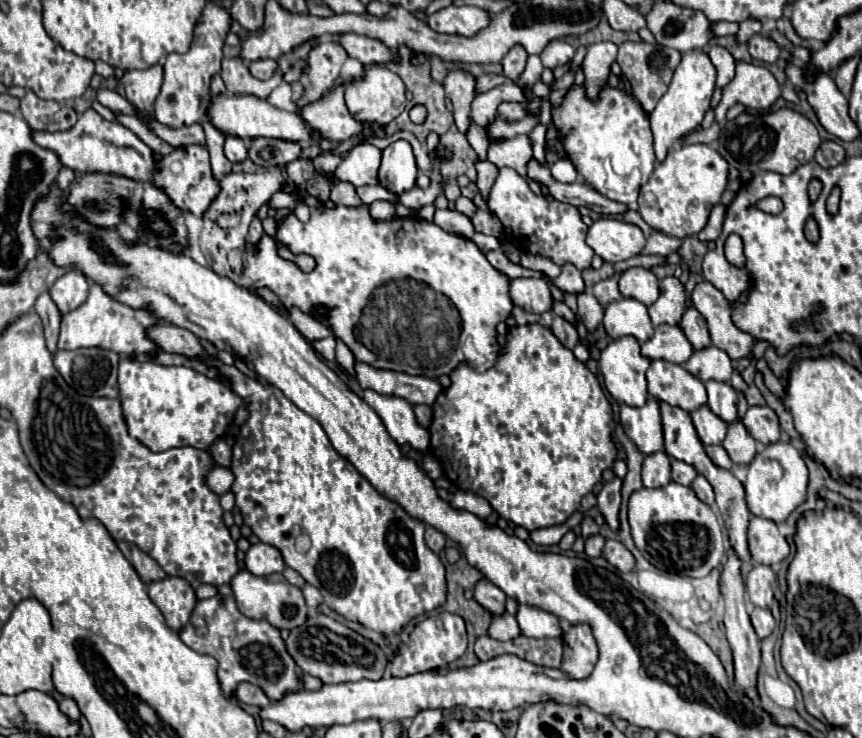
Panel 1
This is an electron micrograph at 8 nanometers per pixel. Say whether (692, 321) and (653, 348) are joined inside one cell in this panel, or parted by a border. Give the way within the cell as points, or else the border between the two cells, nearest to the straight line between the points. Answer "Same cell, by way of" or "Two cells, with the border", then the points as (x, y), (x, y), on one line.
Two cells, with the border (679, 325), (680, 329), (682, 329), (682, 331), (684, 332), (684, 335), (686, 335), (686, 339), (690, 341), (692, 347), (695, 350)

